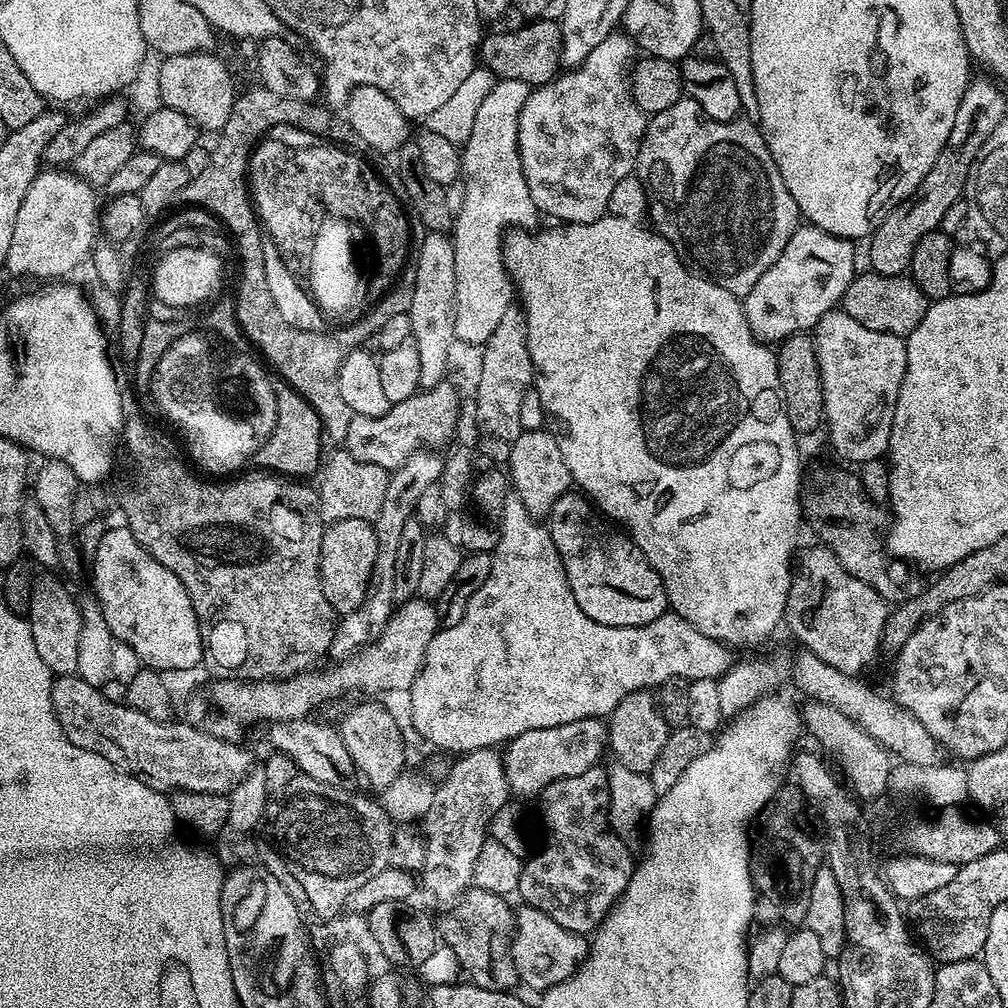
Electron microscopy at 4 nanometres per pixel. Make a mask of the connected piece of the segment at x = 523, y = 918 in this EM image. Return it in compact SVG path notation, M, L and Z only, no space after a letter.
M527 906L515 909L512 957L516 978L521 985L533 988L536 994L543 994L548 988L558 986L558 982L573 976L580 961L587 956L588 946L589 941L581 933L566 930L566 926L558 926L550 914L542 914L542 910Z

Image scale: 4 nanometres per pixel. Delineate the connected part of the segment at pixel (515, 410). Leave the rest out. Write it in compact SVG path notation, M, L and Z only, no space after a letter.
M512 303L502 314L498 321L498 327L490 334L490 338L484 343L482 354L482 368L475 377L476 384L476 432L480 435L479 455L484 455L488 462L507 462L510 458L510 450L514 450L514 442L518 442L522 431L522 422L519 421L520 407L522 406L522 394L529 391L534 384L534 369L530 350L528 349L528 328L524 324L524 309L519 303Z

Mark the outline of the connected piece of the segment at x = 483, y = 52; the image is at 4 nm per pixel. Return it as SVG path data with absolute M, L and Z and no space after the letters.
M550 16L539 17L514 32L488 33L481 39L478 58L499 79L526 82L530 88L540 87L555 79L562 66L562 34L559 21Z

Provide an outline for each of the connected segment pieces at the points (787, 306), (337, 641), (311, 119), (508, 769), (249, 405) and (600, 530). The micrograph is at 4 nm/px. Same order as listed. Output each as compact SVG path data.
M797 228L790 242L786 242L782 254L778 254L778 258L770 266L770 270L766 270L766 274L762 274L762 278L758 278L758 282L754 282L752 289L742 298L746 322L753 334L765 342L779 342L787 336L798 336L815 329L822 314L833 311L843 301L850 282L858 275L856 248L853 241L830 234L821 228Z
M421 450L410 458L406 458L402 467L395 469L389 475L386 499L382 502L382 510L378 510L372 524L374 534L378 538L378 558L374 558L374 570L370 574L370 582L362 606L358 606L358 610L354 610L350 614L339 617L330 653L333 661L339 662L345 656L359 652L367 644L373 644L386 630L388 620L394 611L394 561L401 531L404 529L406 520L415 515L418 498L421 497L425 489L440 479L443 462L444 456L439 451Z
M263 86L255 87L249 92L241 91L237 95L230 110L230 118L226 118L226 126L218 133L220 141L211 149L209 165L201 175L192 178L180 191L178 200L179 203L197 204L198 207L205 208L210 215L217 216L228 227L227 235L236 239L236 252L240 255L240 281L236 284L234 299L238 322L244 331L244 340L257 348L255 351L267 361L270 368L272 363L271 371L277 377L280 375L287 387L306 398L306 402L310 402L324 427L325 437L329 441L342 442L346 438L346 430L350 427L354 413L350 406L346 406L346 401L338 391L338 370L346 354L367 345L380 328L386 326L387 320L394 318L394 314L408 313L414 293L412 287L415 274L412 270L405 271L392 287L373 303L367 314L343 326L333 327L336 328L334 330L300 330L282 320L281 312L274 306L273 295L270 294L269 284L266 282L265 259L262 254L266 233L256 214L248 187L248 160L252 156L252 149L271 133L268 132L271 128L276 128L279 124L289 124L300 132L309 132L310 135L317 136L317 141L335 142L340 146L355 145L357 138L347 119L340 114L335 116L331 107L323 103L320 105L320 102L286 98L282 94L274 94L274 90L266 90Z
M603 719L566 722L562 726L550 726L542 730L526 730L518 738L508 741L502 752L504 773L509 789L520 796L535 797L550 782L562 778L574 778L574 774L586 774L586 770L601 763L600 754L606 750L608 729Z
M185 331L173 344L165 347L156 367L156 377L152 379L150 392L151 395L156 395L157 406L188 435L188 448L192 451L193 458L209 472L205 473L212 478L228 478L239 473L245 467L243 464L247 460L249 463L270 438L276 421L277 389L272 388L273 377L255 355L247 356L246 353L239 352L239 347L221 340L219 336L199 331Z
M576 490L564 492L562 498L552 504L546 527L562 558L574 602L582 606L586 618L594 618L594 622L602 626L637 628L654 622L654 618L668 608L662 578L650 566L640 547L623 531L613 527L587 496Z

